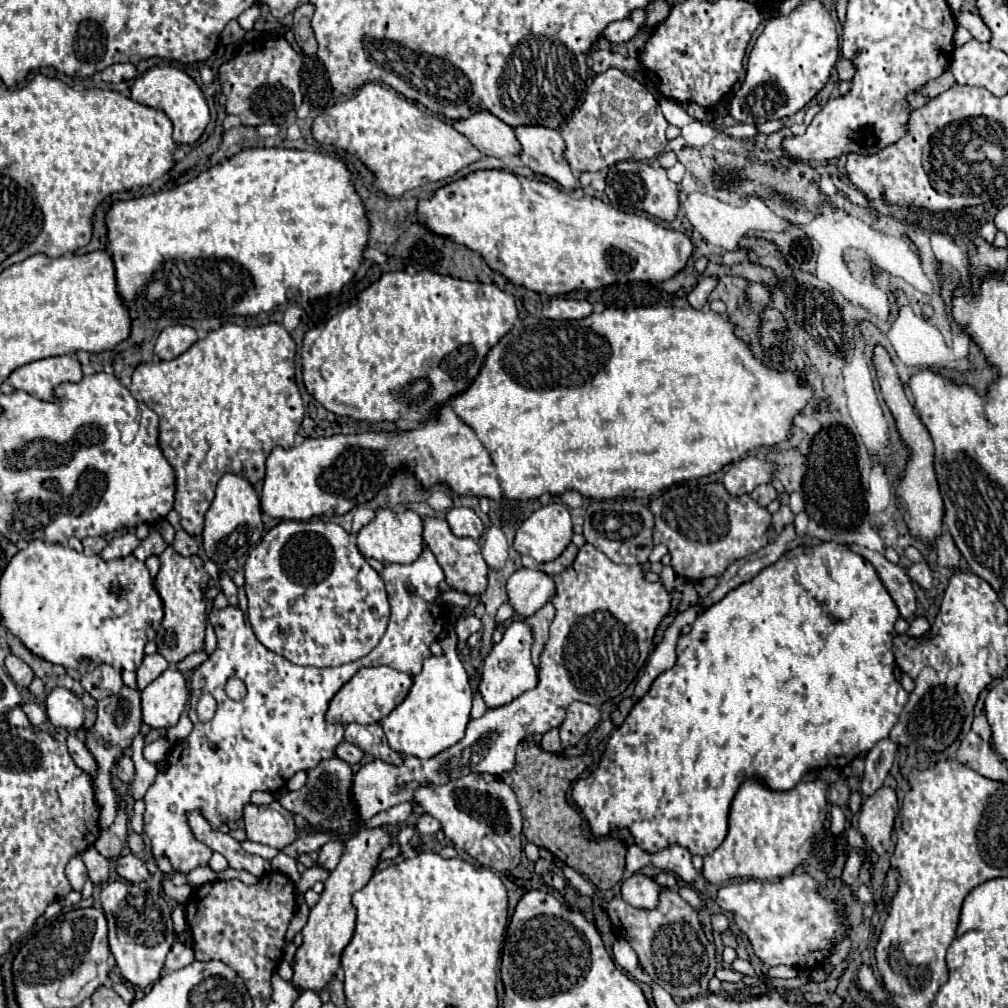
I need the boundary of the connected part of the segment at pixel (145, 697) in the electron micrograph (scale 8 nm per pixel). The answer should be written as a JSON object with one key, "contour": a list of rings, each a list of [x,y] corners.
{"contour":[[[169,667],[141,691],[143,721],[153,729],[167,729],[179,721],[187,701],[189,691],[183,673]]]}

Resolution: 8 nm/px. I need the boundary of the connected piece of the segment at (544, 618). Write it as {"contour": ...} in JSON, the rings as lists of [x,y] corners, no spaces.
{"contour":[[[553,603],[543,605],[543,607],[541,607],[535,615],[531,615],[531,617],[521,617],[521,621],[523,621],[527,627],[531,627],[531,631],[533,631],[533,647],[531,647],[531,653],[533,653],[533,663],[535,663],[537,667],[539,667],[539,653],[541,653],[541,649],[543,649],[547,637],[549,637],[549,625],[551,625],[553,617],[555,617],[555,607],[553,607]]]}

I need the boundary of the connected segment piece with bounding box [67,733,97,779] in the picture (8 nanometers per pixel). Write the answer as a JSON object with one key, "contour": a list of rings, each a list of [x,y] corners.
{"contour":[[[69,735],[67,737],[67,749],[69,749],[69,755],[73,757],[73,761],[83,769],[83,771],[89,771],[89,775],[95,779],[95,771],[97,771],[97,765],[93,763],[93,755],[89,755],[87,747],[83,745],[83,741],[77,737],[77,735]]]}

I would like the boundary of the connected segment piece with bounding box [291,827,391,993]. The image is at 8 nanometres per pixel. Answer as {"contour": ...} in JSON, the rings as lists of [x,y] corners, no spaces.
{"contour":[[[377,827],[377,829],[359,829],[353,839],[343,843],[345,843],[345,853],[341,857],[341,863],[331,871],[331,877],[325,881],[325,891],[321,893],[319,903],[309,913],[309,921],[301,931],[303,943],[297,947],[295,961],[291,965],[293,967],[291,983],[301,991],[311,989],[319,993],[335,977],[339,969],[341,951],[351,941],[355,931],[355,907],[351,905],[351,895],[371,879],[381,851],[391,843],[391,839],[381,827]]]}

